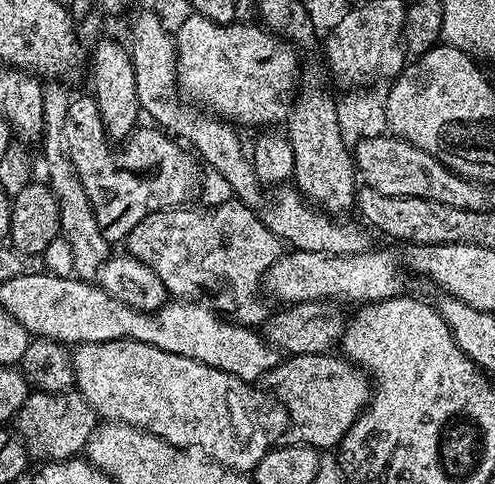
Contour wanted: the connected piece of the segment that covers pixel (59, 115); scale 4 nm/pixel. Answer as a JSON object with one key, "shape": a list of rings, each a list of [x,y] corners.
{"shape":[[[52,81],[44,87],[42,97],[42,113],[44,114],[44,167],[48,170],[46,182],[48,188],[54,193],[58,201],[60,214],[60,233],[62,238],[70,241],[70,249],[74,256],[74,276],[77,279],[92,281],[96,279],[98,269],[108,259],[110,245],[102,235],[97,219],[97,212],[90,205],[90,197],[86,197],[86,189],[82,189],[78,173],[68,156],[68,148],[64,137],[66,125],[66,109],[70,102],[70,94],[64,87],[59,87],[59,82]]]}

